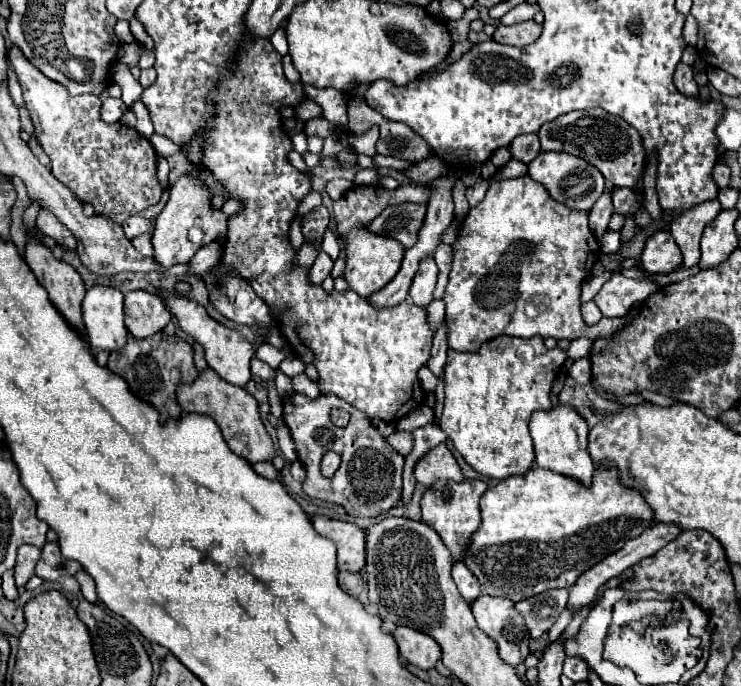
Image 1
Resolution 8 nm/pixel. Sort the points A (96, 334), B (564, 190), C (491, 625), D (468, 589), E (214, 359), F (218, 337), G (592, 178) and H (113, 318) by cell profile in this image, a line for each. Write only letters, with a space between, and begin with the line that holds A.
A H
B G
C
D
E F

